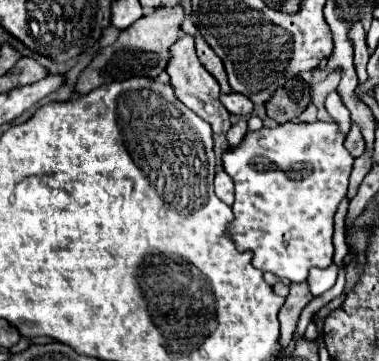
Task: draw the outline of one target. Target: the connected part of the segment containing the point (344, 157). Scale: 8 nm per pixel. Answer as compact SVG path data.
M289 121L289 123L283 123L283 125L275 125L275 127L263 127L259 131L253 131L253 133L247 133L245 139L229 149L225 155L223 155L223 167L227 171L227 175L233 179L235 183L235 203L233 203L233 215L235 215L235 221L229 223L227 227L227 235L229 239L235 243L237 251L253 251L253 265L259 269L259 271L271 271L275 273L277 277L287 277L289 281L293 283L303 283L307 281L307 275L309 275L309 269L311 267L319 267L319 269L325 269L333 263L333 243L331 243L331 237L333 237L333 217L337 213L337 207L339 203L345 199L347 195L347 185L349 185L349 175L351 175L351 169L353 169L353 157L349 155L349 151L343 147L343 135L337 131L335 123L323 123L323 121L315 121L315 123L301 123L301 121Z

